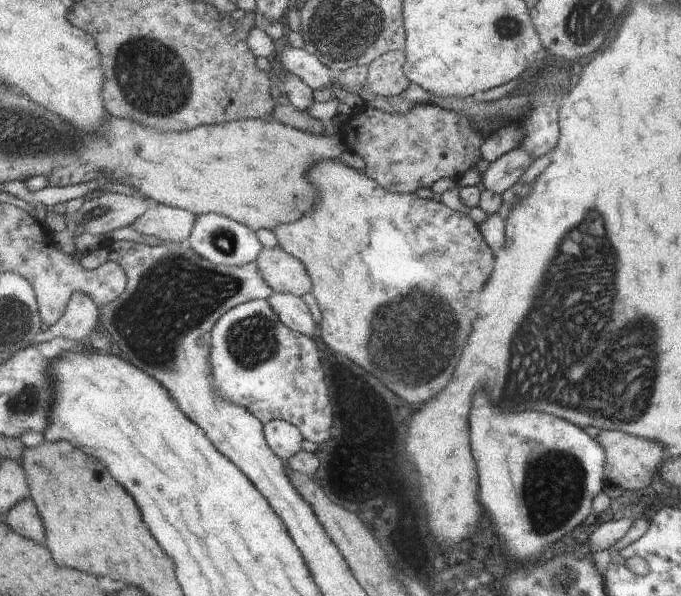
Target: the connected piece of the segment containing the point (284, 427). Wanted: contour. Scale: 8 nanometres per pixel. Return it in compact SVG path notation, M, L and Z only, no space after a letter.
M283 419L264 423L264 433L269 446L285 462L303 448L303 440L306 439L297 426Z

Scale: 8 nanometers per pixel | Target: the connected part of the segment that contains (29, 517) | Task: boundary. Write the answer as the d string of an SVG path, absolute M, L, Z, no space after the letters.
M31 497L25 498L23 502L7 510L7 522L15 532L23 534L25 538L31 538L33 542L39 542L39 544L47 542L41 513Z

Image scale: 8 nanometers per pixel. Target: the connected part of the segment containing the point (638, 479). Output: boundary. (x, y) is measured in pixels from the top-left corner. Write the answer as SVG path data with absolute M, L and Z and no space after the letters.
M602 430L596 439L606 450L605 474L606 482L609 485L619 484L624 491L632 492L647 486L648 489L651 488L651 480L653 480L651 476L655 474L655 466L659 464L661 456L663 456L661 444L621 432L620 430Z

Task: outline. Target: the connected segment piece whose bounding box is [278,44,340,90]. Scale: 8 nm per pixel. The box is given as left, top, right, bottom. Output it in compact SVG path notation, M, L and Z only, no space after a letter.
M289 44L278 54L282 68L287 72L293 72L306 82L313 90L321 90L325 87L332 88L336 83L340 72L327 68L316 56L307 52L304 48L296 48Z

